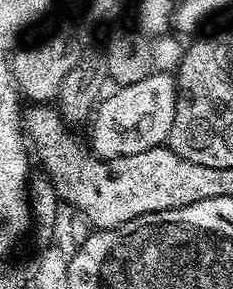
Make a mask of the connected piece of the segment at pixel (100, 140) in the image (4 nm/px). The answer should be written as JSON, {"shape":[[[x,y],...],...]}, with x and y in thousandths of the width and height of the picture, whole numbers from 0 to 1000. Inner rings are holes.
{"shape":[[[661,246],[588,287],[515,298],[494,322],[438,339],[391,412],[391,516],[442,557],[554,533],[614,529],[648,512],[695,505],[721,491],[734,433],[747,426],[751,356],[760,353],[755,270],[725,249]]]}

